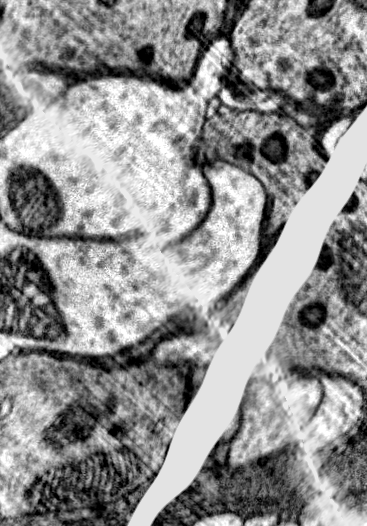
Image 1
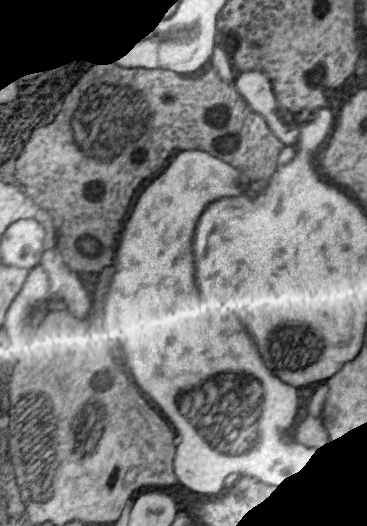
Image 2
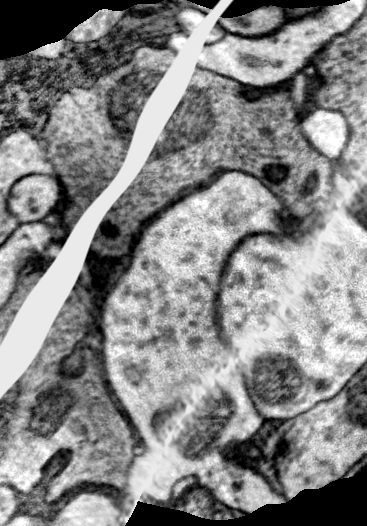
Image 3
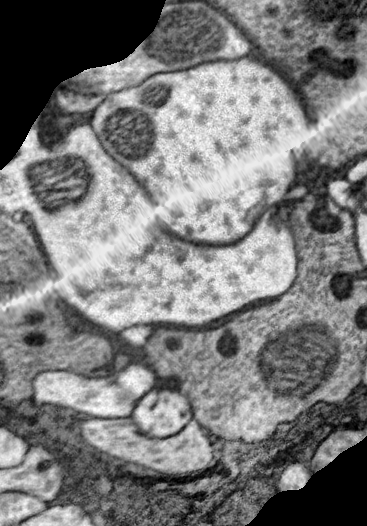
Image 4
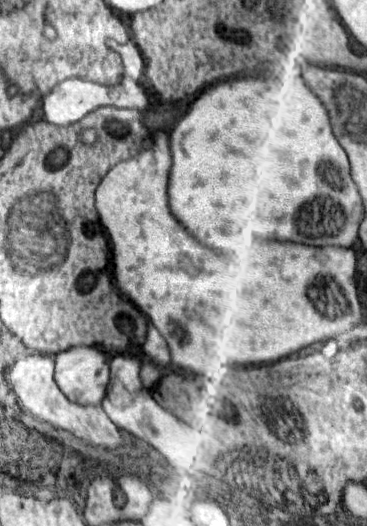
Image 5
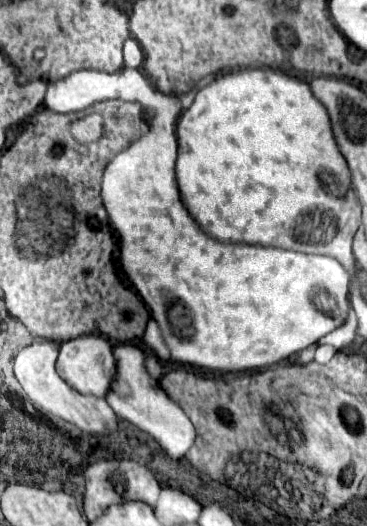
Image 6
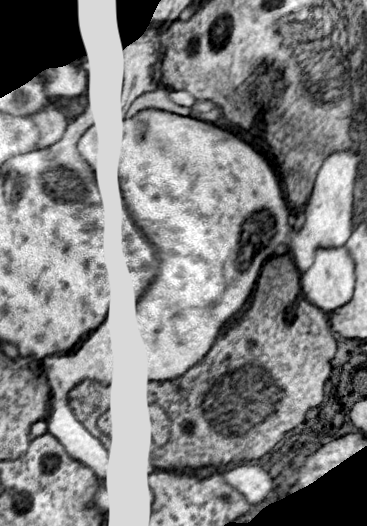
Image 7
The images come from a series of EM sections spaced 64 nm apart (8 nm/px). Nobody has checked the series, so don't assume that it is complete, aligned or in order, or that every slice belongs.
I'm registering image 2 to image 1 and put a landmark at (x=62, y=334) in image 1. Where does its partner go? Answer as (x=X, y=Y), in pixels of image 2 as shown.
(x=167, y=391)

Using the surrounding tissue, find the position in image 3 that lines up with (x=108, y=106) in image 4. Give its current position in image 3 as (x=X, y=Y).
(x=284, y=416)

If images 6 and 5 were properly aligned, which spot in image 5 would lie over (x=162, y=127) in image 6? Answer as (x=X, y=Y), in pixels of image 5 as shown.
(x=160, y=134)

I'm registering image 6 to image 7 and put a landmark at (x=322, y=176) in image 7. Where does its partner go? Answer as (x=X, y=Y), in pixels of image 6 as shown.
(x=178, y=413)

